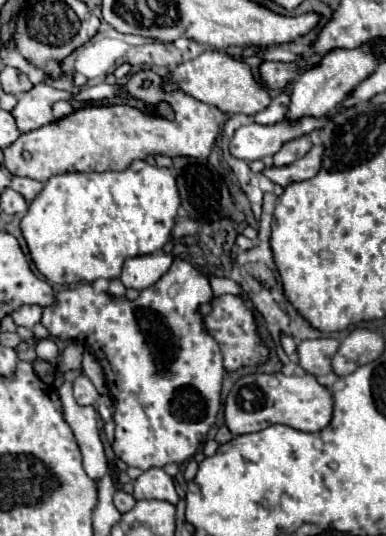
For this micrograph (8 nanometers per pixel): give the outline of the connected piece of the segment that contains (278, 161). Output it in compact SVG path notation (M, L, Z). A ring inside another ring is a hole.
M308 134L300 136L300 138L294 138L294 140L286 142L280 148L280 152L274 156L274 166L286 166L286 164L302 158L310 148L312 148L312 142L310 142Z

